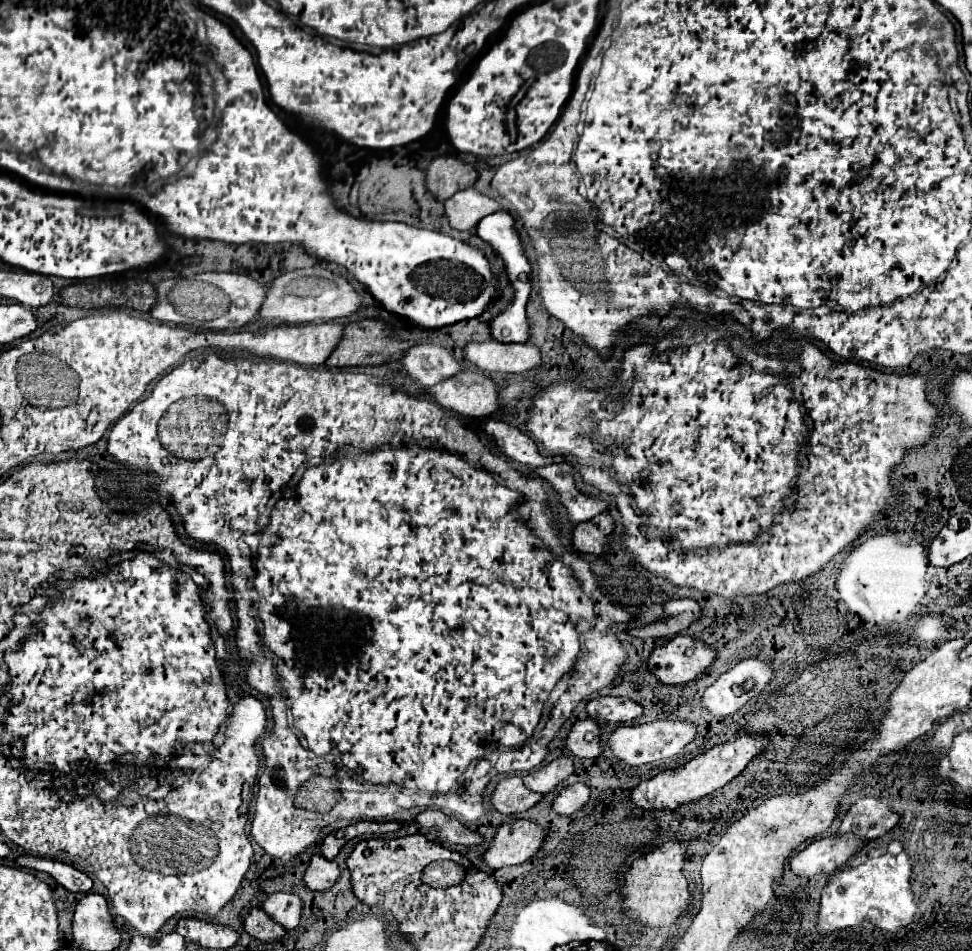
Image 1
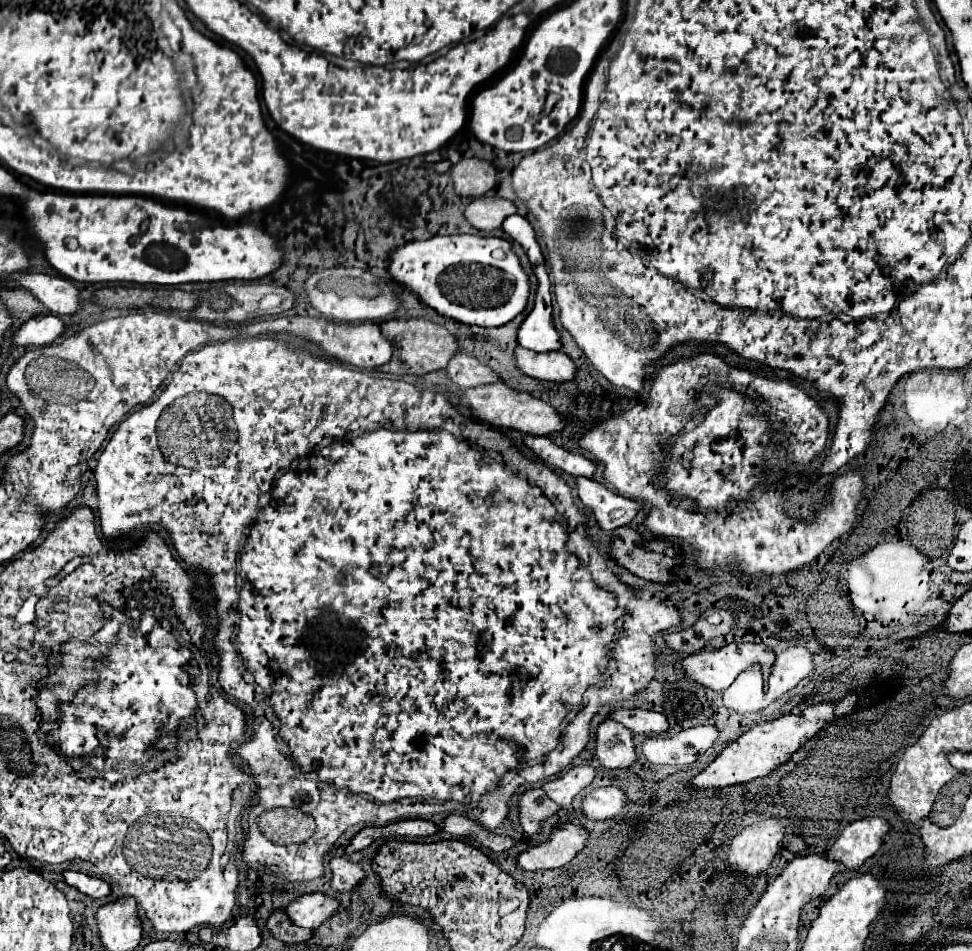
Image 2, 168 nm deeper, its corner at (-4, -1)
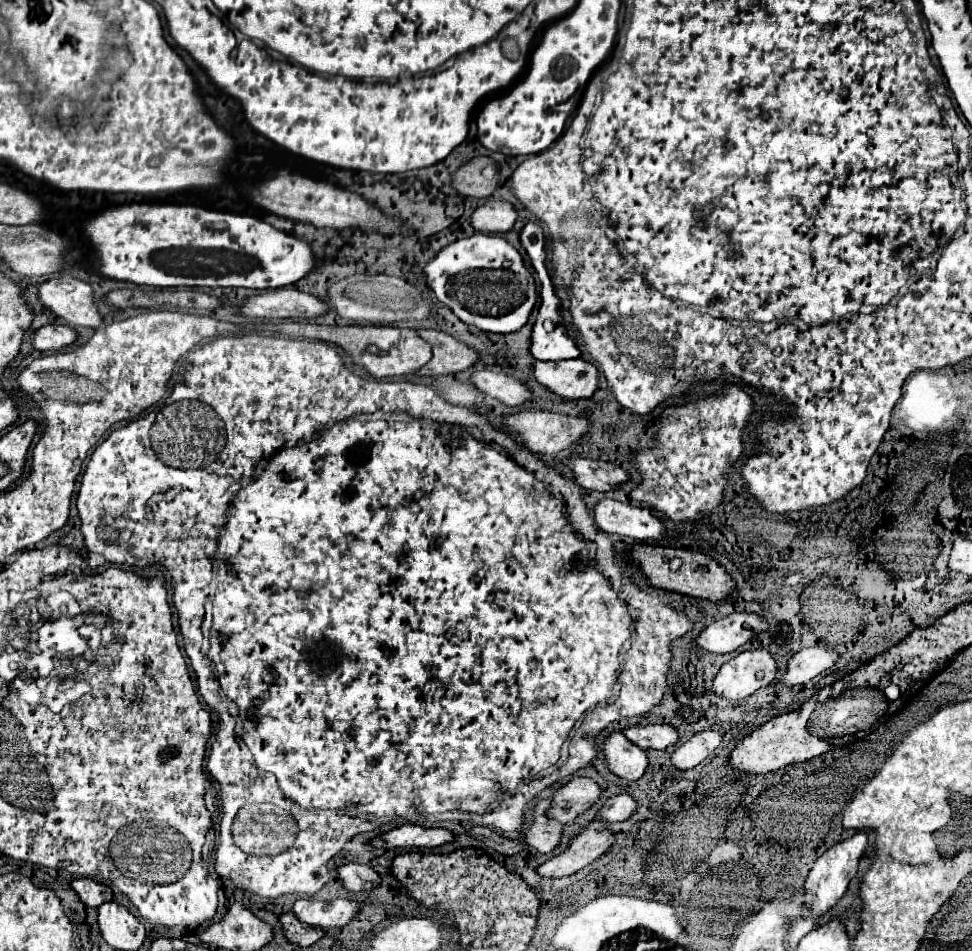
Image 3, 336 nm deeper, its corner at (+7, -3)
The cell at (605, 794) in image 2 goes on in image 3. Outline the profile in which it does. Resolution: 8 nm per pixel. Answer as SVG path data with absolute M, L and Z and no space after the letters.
M616 795L604 803L604 807L600 809L600 815L608 823L626 821L636 813L636 807L638 807L638 803L630 795Z

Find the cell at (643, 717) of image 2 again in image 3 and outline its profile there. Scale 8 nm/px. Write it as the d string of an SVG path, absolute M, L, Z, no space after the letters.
M636 725L630 741L642 749L658 749L666 751L678 741L678 731L672 725Z

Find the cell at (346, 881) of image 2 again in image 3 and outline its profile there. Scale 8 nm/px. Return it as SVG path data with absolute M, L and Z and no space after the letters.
M348 863L338 869L338 877L342 879L344 887L348 891L370 891L374 885L380 885L380 875L370 867L370 865L360 865L360 863Z

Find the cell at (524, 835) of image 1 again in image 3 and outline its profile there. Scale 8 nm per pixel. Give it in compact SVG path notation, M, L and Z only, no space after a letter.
M592 821L572 843L570 847L558 855L552 857L548 863L538 867L538 873L542 877L568 877L576 871L584 869L592 861L600 859L604 853L608 853L614 845L612 831L602 821Z

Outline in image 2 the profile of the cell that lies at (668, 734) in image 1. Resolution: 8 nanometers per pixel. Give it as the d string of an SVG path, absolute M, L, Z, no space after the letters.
M697 725L683 729L673 737L649 735L641 743L645 759L653 765L689 765L705 753L717 739L717 727Z

